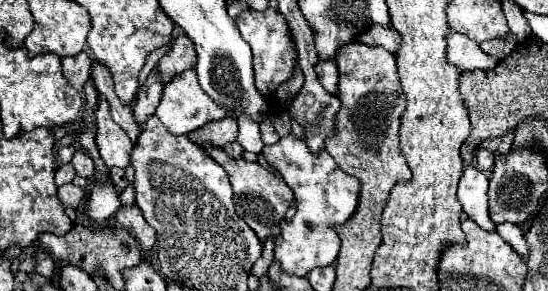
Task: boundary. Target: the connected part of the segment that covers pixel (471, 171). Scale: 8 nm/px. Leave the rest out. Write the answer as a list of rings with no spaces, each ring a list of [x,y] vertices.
[[[466,166],[458,184],[458,198],[470,220],[476,222],[476,204],[484,204],[488,192],[488,178],[474,166]]]

